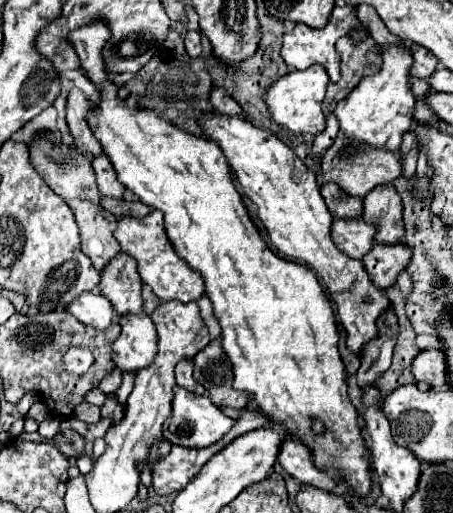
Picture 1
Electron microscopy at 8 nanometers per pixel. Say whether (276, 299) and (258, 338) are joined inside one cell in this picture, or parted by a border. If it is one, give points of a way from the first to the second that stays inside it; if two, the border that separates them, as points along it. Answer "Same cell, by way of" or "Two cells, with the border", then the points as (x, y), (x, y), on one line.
Same cell, by way of (264, 319)

